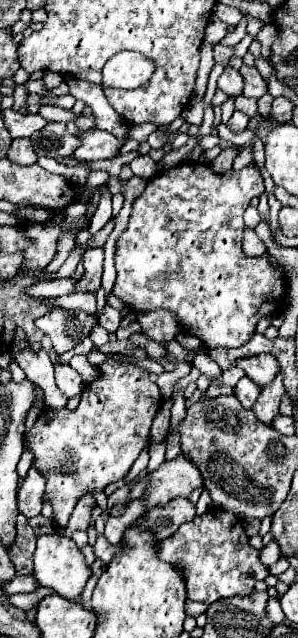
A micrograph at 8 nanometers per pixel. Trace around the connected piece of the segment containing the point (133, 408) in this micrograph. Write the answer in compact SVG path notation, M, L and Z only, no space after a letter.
M108 359L102 365L98 365L100 377L84 387L80 405L74 411L60 409L44 409L40 417L36 419L34 427L26 433L26 443L30 445L34 453L34 467L42 471L46 477L46 493L44 499L50 499L54 505L54 521L60 523L60 527L68 525L68 519L72 515L72 509L76 501L86 493L94 489L106 489L106 485L122 481L132 463L138 459L138 455L144 451L144 447L150 443L150 427L152 419L158 413L162 405L162 393L154 381L150 381L150 373L138 365L122 363Z

